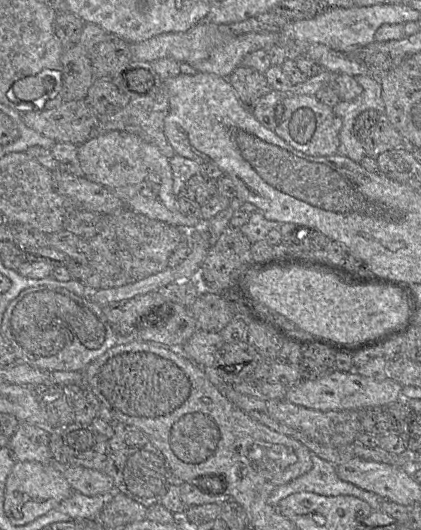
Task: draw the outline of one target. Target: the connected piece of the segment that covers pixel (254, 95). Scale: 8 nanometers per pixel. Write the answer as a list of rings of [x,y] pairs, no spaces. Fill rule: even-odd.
[[[239,66],[230,74],[228,80],[239,100],[249,109],[272,90],[265,75],[254,68]]]

